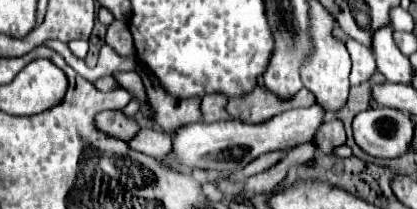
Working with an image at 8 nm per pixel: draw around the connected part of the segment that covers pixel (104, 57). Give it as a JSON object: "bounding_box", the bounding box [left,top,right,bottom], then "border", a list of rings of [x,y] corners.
{"bounding_box":[45,40,137,80],"border":[[[49,40],[49,42],[45,42],[49,48],[53,48],[53,50],[57,50],[59,54],[63,54],[63,58],[65,58],[65,62],[71,66],[71,68],[75,68],[75,72],[79,72],[83,78],[87,78],[87,80],[97,80],[97,78],[101,78],[101,76],[111,76],[113,72],[119,72],[119,70],[135,70],[137,68],[137,60],[135,58],[125,58],[125,56],[119,56],[109,44],[104,43],[101,47],[101,52],[98,55],[98,62],[95,68],[87,68],[85,66],[85,62],[83,60],[77,60],[73,54],[71,54],[71,50],[69,50],[69,46],[67,44],[63,44],[63,42],[59,42],[59,40]]]}

